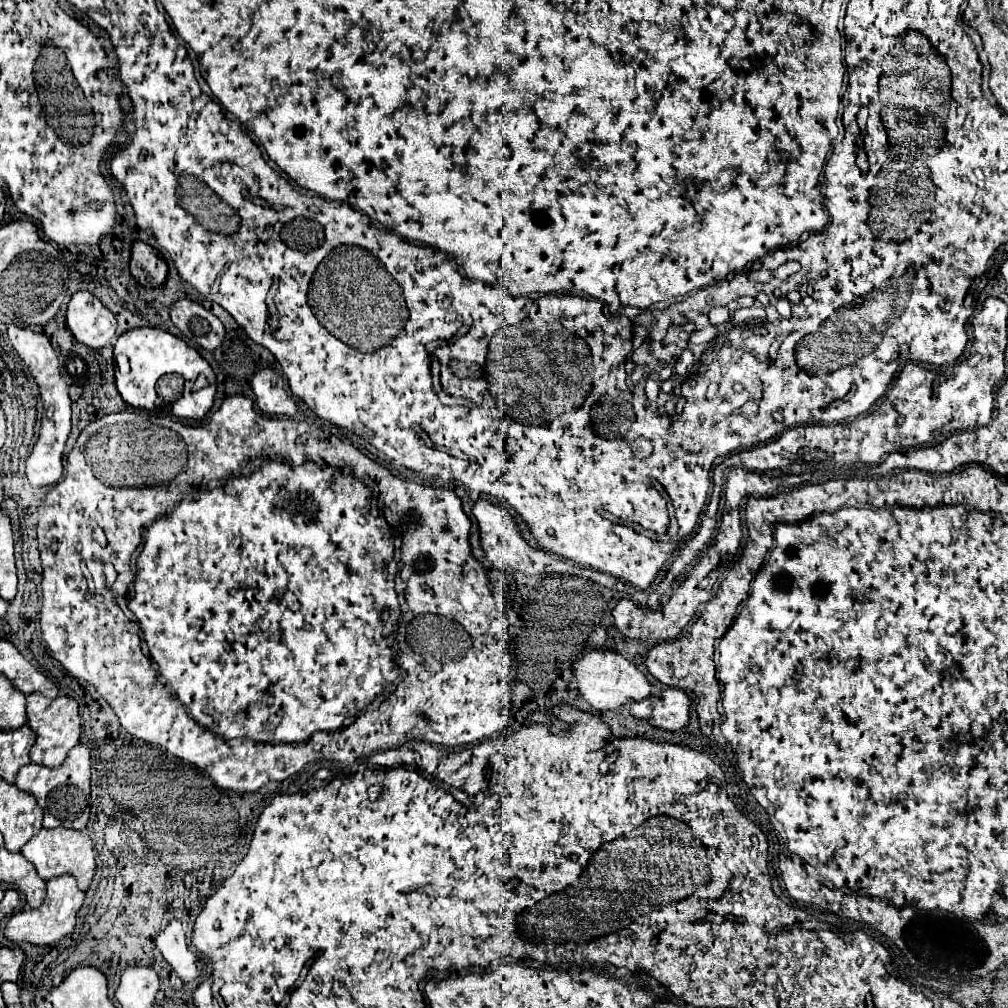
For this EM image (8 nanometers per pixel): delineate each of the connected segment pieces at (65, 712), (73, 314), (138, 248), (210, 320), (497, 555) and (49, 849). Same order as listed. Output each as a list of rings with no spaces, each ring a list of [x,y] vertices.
[[[31,693],[27,695],[27,725],[37,733],[35,745],[31,747],[31,761],[45,767],[57,767],[67,757],[67,751],[79,743],[81,721],[77,701],[71,697],[49,699],[45,695]]]
[[[77,291],[67,307],[67,327],[79,343],[91,349],[105,347],[117,329],[115,315],[89,291]]]
[[[135,241],[131,249],[131,275],[143,287],[161,287],[167,281],[169,267],[163,255],[147,243]]]
[[[181,299],[171,307],[171,321],[187,341],[207,351],[219,349],[225,341],[223,323],[211,311],[189,299]]]
[[[479,499],[473,505],[473,515],[475,515],[477,525],[479,525],[479,541],[481,541],[481,547],[485,551],[485,557],[496,568],[507,569],[508,566],[511,569],[515,569],[515,571],[519,571],[519,573],[523,573],[523,575],[545,575],[545,573],[551,571],[553,559],[549,557],[549,553],[531,549],[529,543],[517,531],[511,515],[503,507],[497,507],[491,501]]]
[[[55,827],[55,829],[41,829],[35,837],[31,837],[31,841],[21,849],[23,857],[27,861],[31,861],[37,869],[37,873],[47,881],[51,877],[57,875],[65,875],[71,873],[77,883],[79,889],[87,891],[91,877],[95,873],[95,857],[93,857],[93,845],[91,845],[91,837],[89,833],[83,831],[73,831],[73,829],[65,829],[65,827]]]

